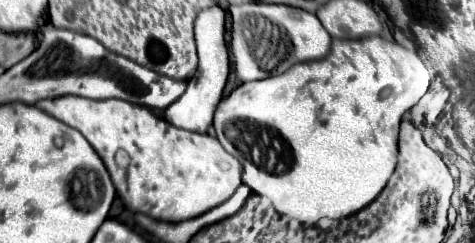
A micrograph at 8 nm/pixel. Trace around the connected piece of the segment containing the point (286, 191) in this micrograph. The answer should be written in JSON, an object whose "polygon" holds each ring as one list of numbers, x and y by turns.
{"polygon":[[378,35,364,37,364,39,334,39,332,49,324,59,308,61,308,63,296,63,296,67,290,67,282,75,274,75,274,77,268,77,268,79,262,79,262,81,242,83,226,99,220,101,220,105,214,113,214,129,216,129,216,137,222,143,222,147,244,165,242,181,254,193,268,197,274,203,274,209,278,213,288,215,288,217,292,217,300,223,316,223,322,217,342,219,342,217,348,217,348,215,360,211,362,207,370,205,380,195,380,191,386,187,386,183,388,183,388,179,390,179,390,175,394,173,394,167,396,167,398,127,400,127,402,115,420,101,420,97,428,91,430,81,432,81,432,75,430,75,430,69,424,65,424,61,416,53,400,47,394,41,386,41]]}

